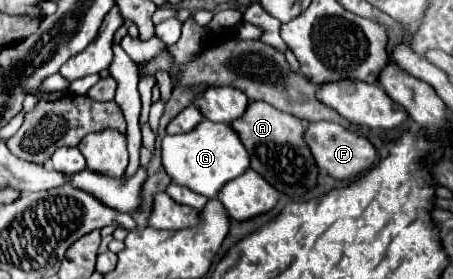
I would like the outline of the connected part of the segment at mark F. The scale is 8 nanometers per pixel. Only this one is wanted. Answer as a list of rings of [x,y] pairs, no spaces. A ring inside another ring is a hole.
[[[312,122],[306,130],[306,142],[316,158],[318,168],[324,168],[336,180],[348,180],[366,172],[376,162],[376,148],[370,140],[348,132],[334,122]]]

